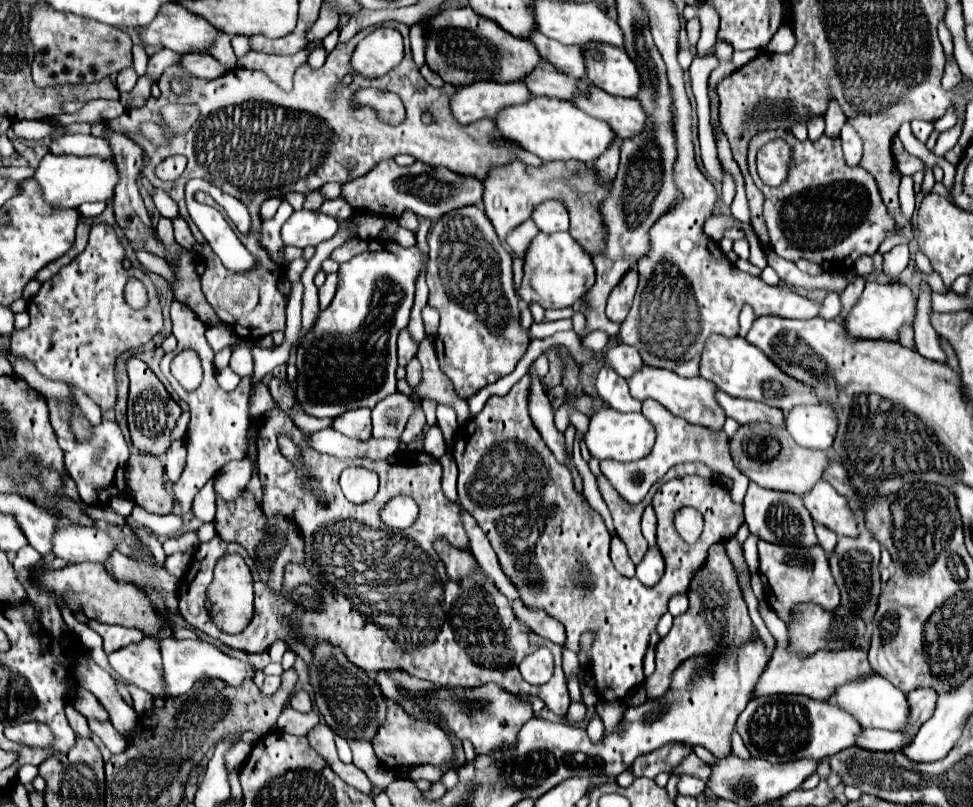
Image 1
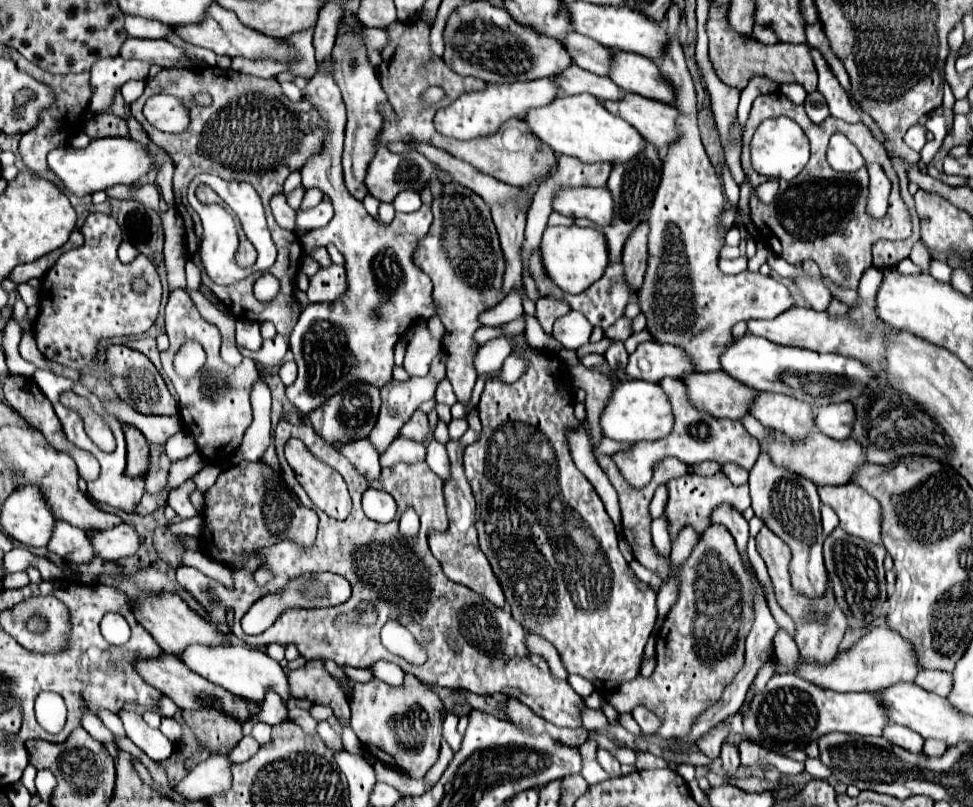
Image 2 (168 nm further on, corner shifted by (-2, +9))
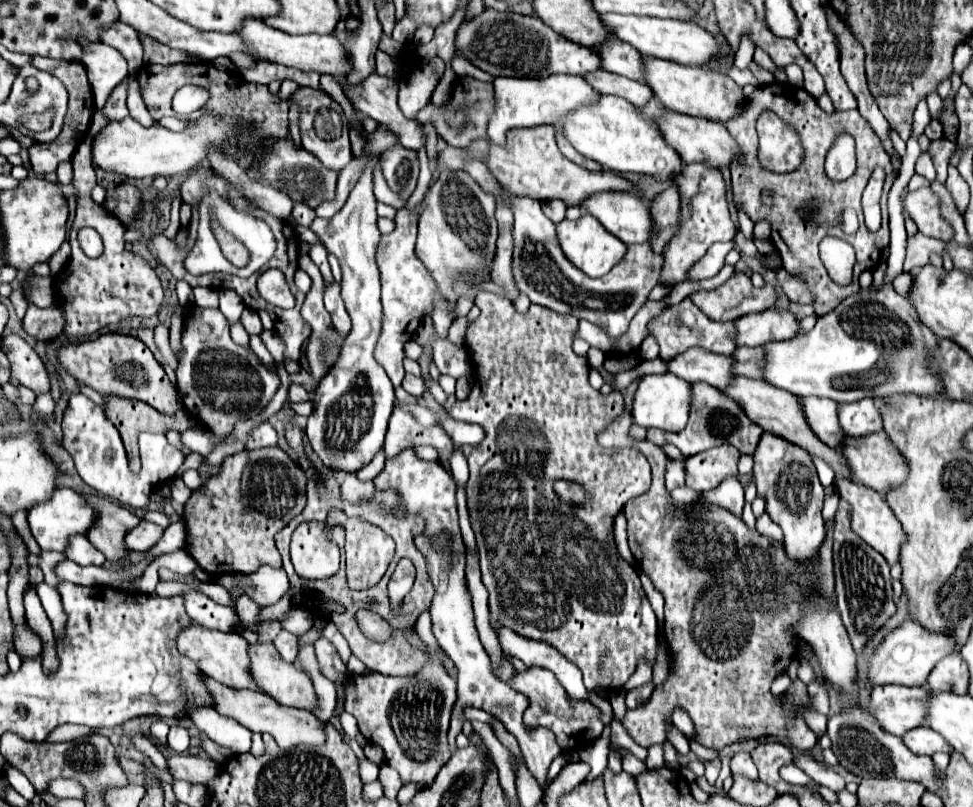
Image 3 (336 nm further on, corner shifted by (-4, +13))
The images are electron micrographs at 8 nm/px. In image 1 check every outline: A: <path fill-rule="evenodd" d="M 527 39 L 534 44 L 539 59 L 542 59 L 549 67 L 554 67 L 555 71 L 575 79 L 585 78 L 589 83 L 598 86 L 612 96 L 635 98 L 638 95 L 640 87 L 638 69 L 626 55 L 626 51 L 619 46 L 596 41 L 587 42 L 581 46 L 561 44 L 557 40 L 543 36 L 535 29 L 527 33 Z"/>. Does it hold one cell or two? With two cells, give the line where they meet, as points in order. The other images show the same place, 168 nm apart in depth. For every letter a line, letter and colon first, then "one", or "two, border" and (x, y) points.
A: two, border (580, 46), (584, 62), (584, 77)

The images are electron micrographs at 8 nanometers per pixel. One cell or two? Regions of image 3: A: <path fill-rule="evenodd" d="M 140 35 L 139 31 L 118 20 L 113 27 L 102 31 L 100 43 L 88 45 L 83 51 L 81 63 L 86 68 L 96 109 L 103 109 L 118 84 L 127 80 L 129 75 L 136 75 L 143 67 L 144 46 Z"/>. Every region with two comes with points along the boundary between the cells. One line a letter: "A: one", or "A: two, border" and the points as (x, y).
A: two, border (100, 42), (112, 46), (125, 59), (130, 74)

